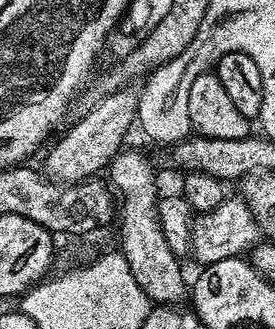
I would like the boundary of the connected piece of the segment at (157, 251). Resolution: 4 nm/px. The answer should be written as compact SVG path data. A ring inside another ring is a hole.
M123 149L108 164L108 183L120 192L120 223L122 219L122 246L128 268L136 284L154 305L174 305L182 294L187 294L188 279L182 276L179 256L172 253L158 223L157 210L160 190L154 184L154 167L138 151ZM122 190L122 195L121 191Z

